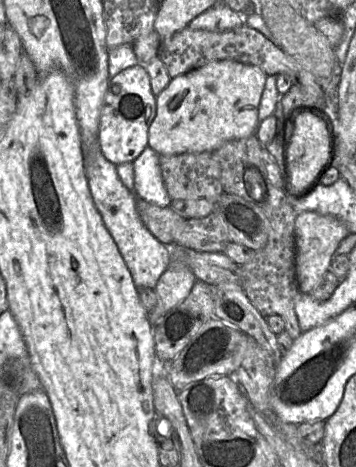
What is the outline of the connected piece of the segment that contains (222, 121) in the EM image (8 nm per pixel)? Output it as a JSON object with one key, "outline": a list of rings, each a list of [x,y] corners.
{"outline":[[[233,60],[209,63],[174,77],[156,96],[157,112],[148,132],[148,146],[158,155],[176,155],[215,151],[224,143],[256,135],[259,126],[259,106],[267,74],[259,67]]]}

